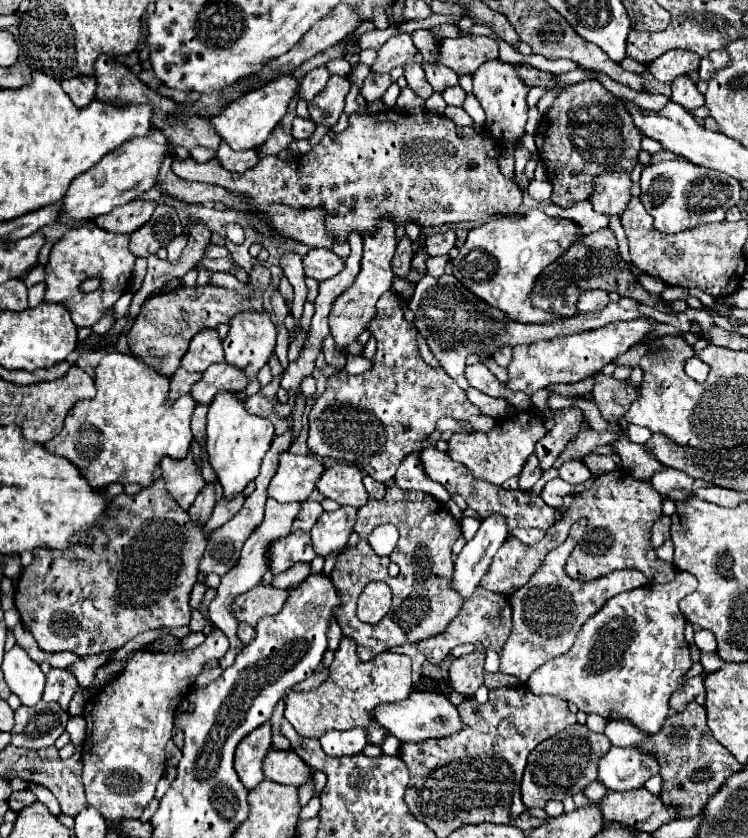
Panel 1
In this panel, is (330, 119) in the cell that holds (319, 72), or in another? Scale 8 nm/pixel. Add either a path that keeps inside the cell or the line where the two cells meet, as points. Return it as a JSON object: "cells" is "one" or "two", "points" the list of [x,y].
{"cells":"two","points":[[308,105],[315,100],[318,93],[324,90],[331,76]]}

